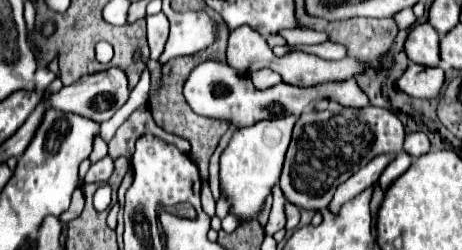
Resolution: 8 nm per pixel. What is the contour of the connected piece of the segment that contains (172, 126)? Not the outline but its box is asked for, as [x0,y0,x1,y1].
[150,31,228,181]

